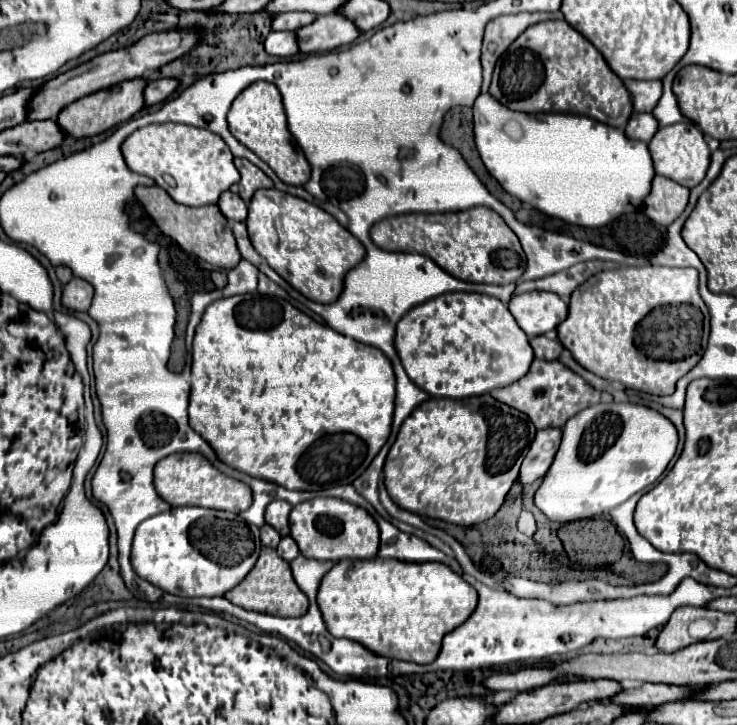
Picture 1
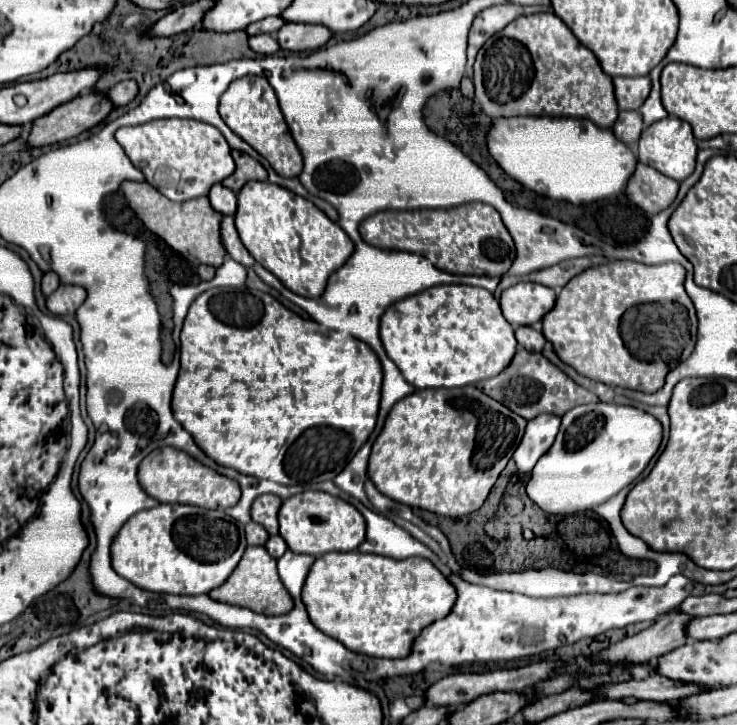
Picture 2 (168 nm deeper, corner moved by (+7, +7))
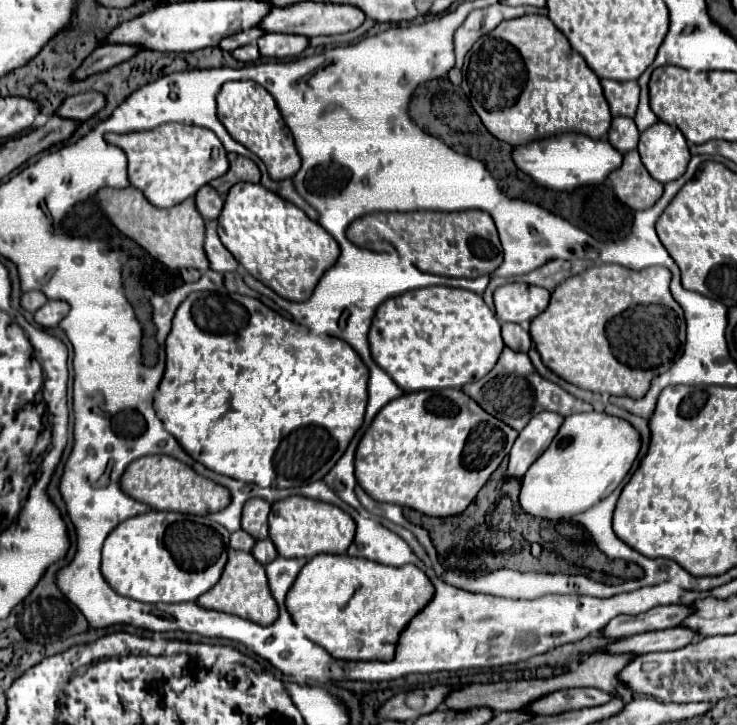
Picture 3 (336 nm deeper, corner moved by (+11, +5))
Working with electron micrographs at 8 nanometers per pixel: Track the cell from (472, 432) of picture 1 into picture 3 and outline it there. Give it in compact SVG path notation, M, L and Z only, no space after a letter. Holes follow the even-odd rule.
M459 388L445 390L421 390L403 394L391 400L373 420L369 430L359 442L355 454L355 476L359 486L381 502L413 508L427 516L455 516L461 514L485 486L489 476L497 470L501 460L509 454L517 430L487 414L471 396Z

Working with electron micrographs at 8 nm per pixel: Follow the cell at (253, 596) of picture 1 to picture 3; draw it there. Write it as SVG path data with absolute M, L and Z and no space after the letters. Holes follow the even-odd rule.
M231 550L229 552L229 562L223 570L221 580L209 592L201 594L201 598L197 598L197 604L203 608L209 608L209 610L237 614L237 616L247 618L251 622L257 622L261 626L269 626L279 616L279 606L277 606L277 602L269 590L265 566L259 564L253 558L253 554L243 552L243 550Z

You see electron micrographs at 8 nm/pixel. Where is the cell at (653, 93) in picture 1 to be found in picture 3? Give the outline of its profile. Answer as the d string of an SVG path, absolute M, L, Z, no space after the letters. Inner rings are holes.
M601 80L605 100L611 106L613 116L635 116L639 102L639 86L635 80L617 82L617 80Z

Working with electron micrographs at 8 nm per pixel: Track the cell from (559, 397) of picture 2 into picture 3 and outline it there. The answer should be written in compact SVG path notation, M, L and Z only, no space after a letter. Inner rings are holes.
M511 348L503 350L497 366L489 372L489 376L485 376L477 382L465 384L463 392L469 394L489 414L501 418L505 424L513 426L515 430L523 430L527 426L527 422L543 410L551 410L561 416L569 416L573 412L591 412L593 410L593 406L589 402L583 402L583 400L571 396L561 386L539 376L539 372L531 364L529 356L523 352L515 352Z

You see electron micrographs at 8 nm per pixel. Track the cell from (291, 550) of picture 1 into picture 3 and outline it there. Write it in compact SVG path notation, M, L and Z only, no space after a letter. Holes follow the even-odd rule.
M259 540L259 542L255 544L255 548L253 548L251 554L253 554L253 556L257 558L257 562L261 562L263 566L269 564L269 562L273 562L273 560L279 556L271 540Z

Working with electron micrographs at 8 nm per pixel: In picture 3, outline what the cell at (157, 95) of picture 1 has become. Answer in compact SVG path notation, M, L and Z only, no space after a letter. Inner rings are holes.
M85 92L85 94L67 98L57 110L57 114L63 118L71 118L75 122L85 122L101 108L105 108L105 104L107 104L107 98L101 92Z

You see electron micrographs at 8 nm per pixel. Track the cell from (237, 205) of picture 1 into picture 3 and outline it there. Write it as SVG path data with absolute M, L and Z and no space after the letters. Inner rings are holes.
M209 184L201 186L195 200L197 200L197 210L201 212L201 216L205 220L217 220L219 218L221 210L223 210L223 200L215 188L211 188Z

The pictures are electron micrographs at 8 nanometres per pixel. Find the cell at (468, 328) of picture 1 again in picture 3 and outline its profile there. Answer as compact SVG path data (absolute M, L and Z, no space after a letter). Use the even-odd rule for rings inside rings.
M429 286L401 296L389 298L383 302L371 324L369 346L373 360L395 380L403 392L417 390L441 390L441 388L463 388L469 382L475 382L489 374L495 368L505 342L501 338L501 324L495 318L495 312L485 304L483 296L445 286Z

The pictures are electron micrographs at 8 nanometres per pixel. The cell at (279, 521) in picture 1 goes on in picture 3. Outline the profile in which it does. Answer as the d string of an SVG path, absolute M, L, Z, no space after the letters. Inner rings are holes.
M251 498L243 506L243 518L241 518L241 528L249 532L255 540L265 540L269 538L269 526L267 526L267 516L271 512L271 504L263 498Z

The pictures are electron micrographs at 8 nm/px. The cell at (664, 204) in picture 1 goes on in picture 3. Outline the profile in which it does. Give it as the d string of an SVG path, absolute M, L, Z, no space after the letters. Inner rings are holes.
M637 150L627 152L625 162L621 170L615 170L609 180L613 184L613 190L617 198L627 204L633 210L645 210L651 208L661 196L663 196L663 184L651 178L651 174L645 170Z

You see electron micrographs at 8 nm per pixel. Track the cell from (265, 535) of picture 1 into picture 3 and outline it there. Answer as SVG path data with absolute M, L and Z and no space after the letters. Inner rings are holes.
M237 530L231 534L231 546L233 548L239 548L239 550L245 550L245 552L251 552L255 540L251 534L247 534L245 530Z

